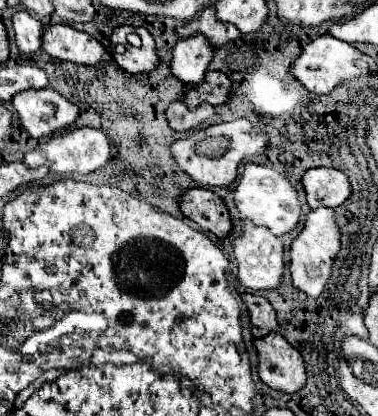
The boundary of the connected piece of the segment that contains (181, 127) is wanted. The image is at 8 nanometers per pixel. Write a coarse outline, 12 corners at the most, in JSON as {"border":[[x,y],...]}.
{"border":[[183,101],[165,111],[169,127],[189,133],[217,113],[215,105],[201,103],[189,111]]}

